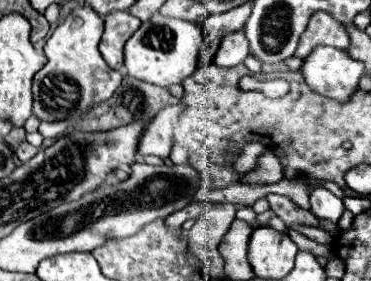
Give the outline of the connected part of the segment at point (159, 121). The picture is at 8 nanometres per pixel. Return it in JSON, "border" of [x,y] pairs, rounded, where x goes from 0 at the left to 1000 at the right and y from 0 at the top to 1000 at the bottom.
{"border":[[[469,370],[469,377],[447,377],[442,399],[431,399],[431,413],[420,413],[420,427],[410,427],[410,441],[399,448],[399,463],[383,477],[383,512],[372,520],[372,548],[377,555],[399,555],[415,548],[426,562],[453,562],[464,541],[464,470],[469,448],[485,420],[491,377]]]}

